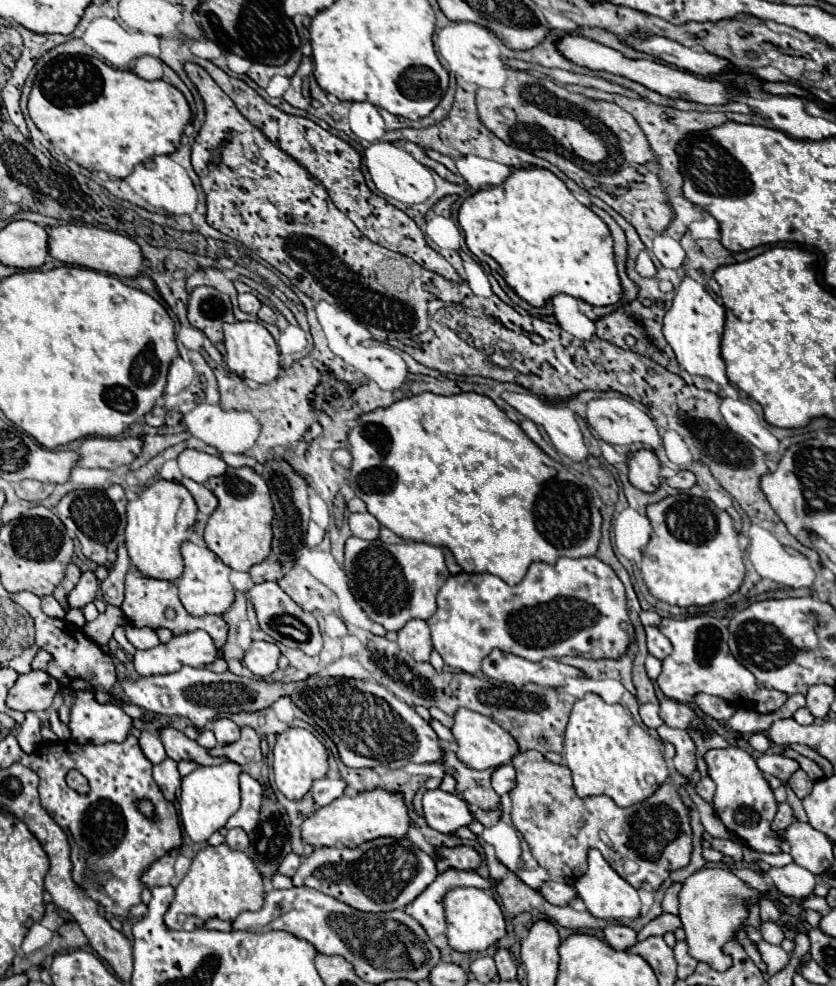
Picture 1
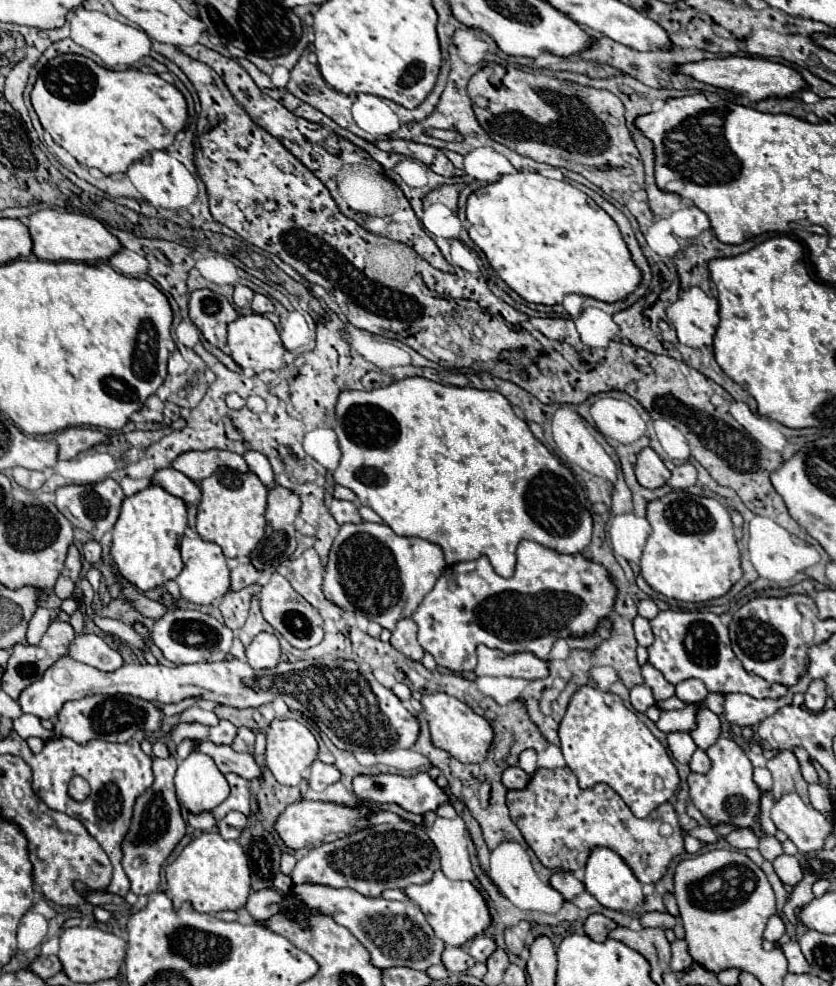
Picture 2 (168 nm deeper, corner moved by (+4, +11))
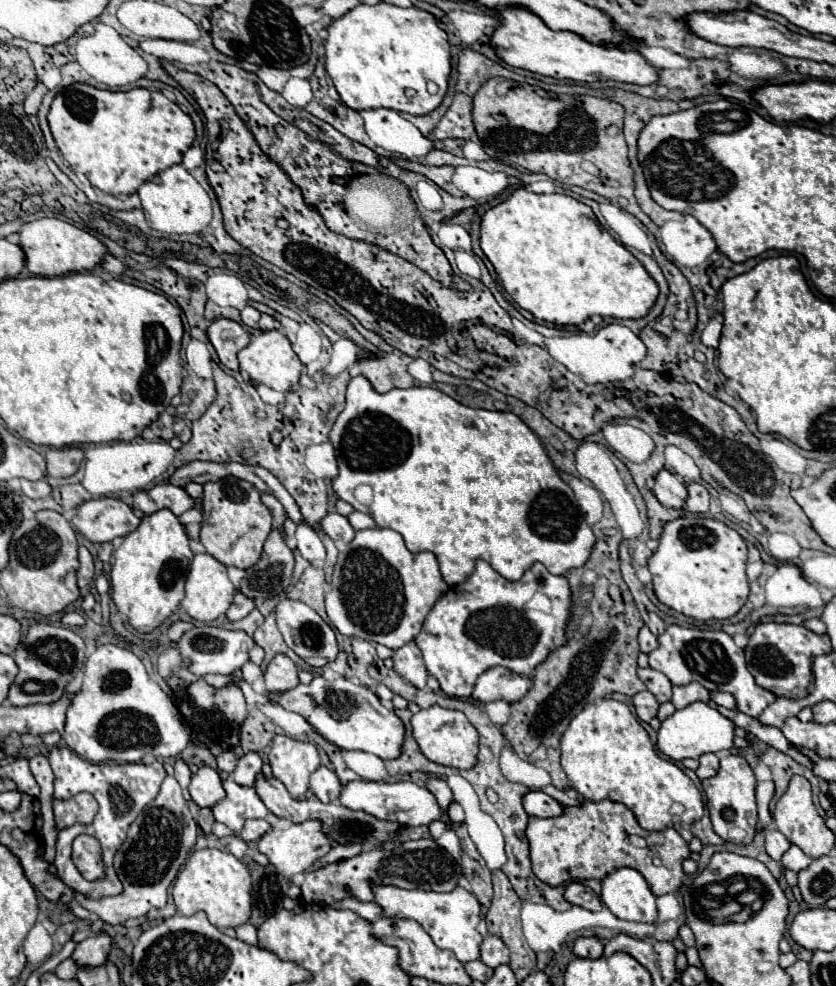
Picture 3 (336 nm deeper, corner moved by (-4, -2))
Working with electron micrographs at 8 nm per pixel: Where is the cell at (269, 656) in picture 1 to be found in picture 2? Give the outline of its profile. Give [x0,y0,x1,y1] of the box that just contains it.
[246,633,280,669]

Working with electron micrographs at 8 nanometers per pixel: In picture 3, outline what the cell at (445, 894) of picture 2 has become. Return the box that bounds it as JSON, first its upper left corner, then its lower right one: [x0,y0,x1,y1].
[374,886,482,964]

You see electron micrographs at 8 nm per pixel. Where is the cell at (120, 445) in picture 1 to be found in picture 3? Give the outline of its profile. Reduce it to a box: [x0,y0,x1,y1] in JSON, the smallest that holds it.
[46,446,84,476]

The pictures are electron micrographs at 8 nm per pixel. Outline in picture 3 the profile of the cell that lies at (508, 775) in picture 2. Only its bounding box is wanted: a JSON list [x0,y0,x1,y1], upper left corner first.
[522,790,562,818]

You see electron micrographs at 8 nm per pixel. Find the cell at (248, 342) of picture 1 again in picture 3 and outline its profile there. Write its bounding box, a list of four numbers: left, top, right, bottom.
[238,330,304,392]

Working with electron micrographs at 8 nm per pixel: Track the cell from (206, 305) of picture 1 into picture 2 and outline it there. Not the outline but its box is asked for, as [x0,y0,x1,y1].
[190,289,238,347]

